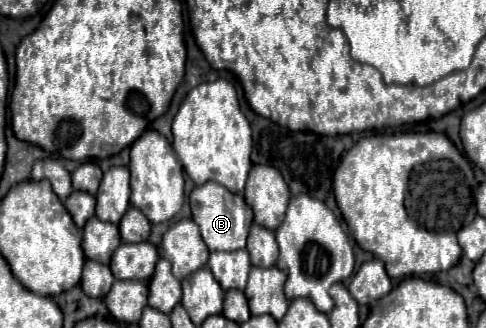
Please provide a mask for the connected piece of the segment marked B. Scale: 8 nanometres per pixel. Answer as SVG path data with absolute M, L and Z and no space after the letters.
M210 181L210 183L198 185L190 193L190 205L192 205L192 219L198 223L202 241L204 245L208 245L210 251L244 249L252 225L252 211L248 213L248 207L240 195L232 195L226 187Z

